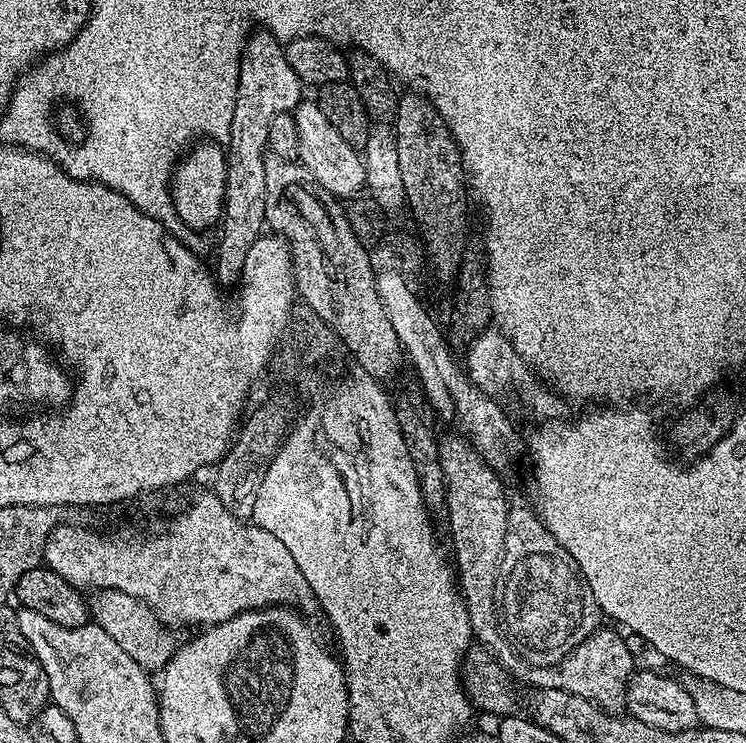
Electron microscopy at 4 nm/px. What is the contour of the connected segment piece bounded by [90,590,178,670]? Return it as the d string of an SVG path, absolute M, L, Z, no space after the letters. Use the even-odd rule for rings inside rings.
M100 590L93 596L96 597L90 600L91 619L102 626L102 630L106 630L106 634L110 634L114 642L118 642L118 646L122 646L122 650L126 650L134 662L138 662L138 666L145 670L163 670L168 665L178 647L178 640L164 632L165 625L147 604L140 603L130 594L111 590Z

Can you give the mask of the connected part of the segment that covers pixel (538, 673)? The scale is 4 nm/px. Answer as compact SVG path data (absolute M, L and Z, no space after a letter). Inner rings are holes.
M615 627L612 628L597 628L572 653L553 667L525 667L525 682L532 688L566 690L594 702L608 712L619 713L625 707L625 685L634 673L634 665L632 666L632 652L628 649L627 642L615 632Z

